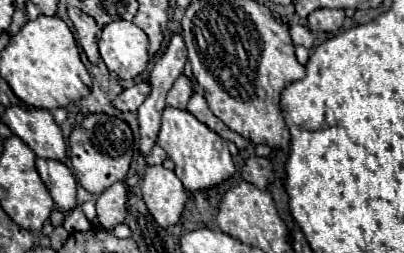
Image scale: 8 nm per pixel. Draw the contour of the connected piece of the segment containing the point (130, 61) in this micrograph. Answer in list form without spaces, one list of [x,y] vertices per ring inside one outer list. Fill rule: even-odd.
[[[115,20],[103,28],[99,54],[109,72],[121,80],[137,78],[149,64],[149,40],[145,32],[127,20]]]

